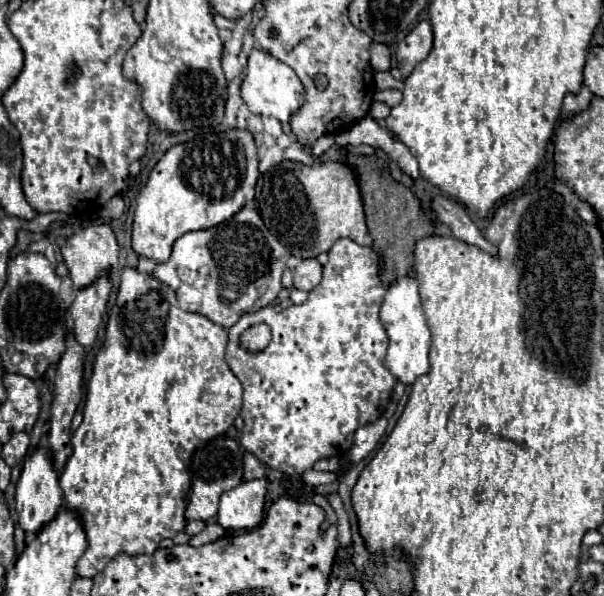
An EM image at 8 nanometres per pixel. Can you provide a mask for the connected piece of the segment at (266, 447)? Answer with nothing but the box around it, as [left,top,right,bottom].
[226,238,396,474]

